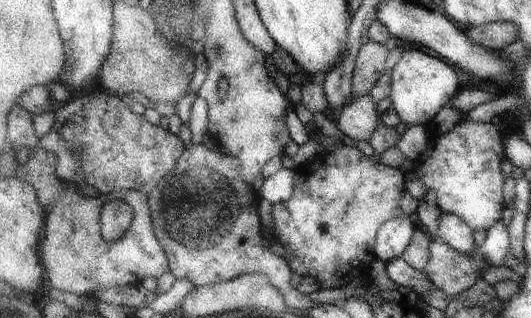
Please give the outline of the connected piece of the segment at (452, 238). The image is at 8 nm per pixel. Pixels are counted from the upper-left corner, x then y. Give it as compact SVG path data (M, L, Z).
M441 211L437 220L437 234L446 245L461 253L471 253L476 247L473 233L471 225L468 225L461 217Z

